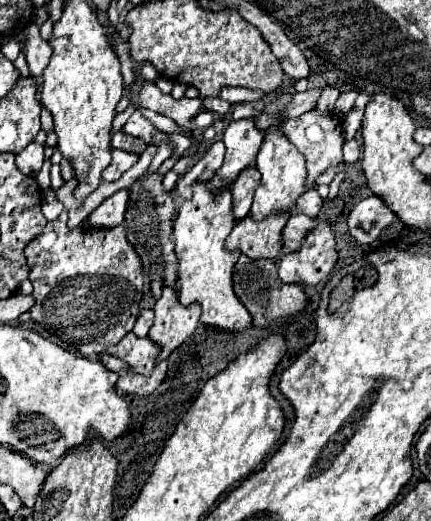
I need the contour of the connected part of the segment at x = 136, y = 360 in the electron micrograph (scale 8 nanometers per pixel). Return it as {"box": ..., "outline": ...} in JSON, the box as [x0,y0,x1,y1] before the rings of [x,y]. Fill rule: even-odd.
{"box":[107,332,159,376],"outline":[[[127,332],[127,336],[119,344],[107,348],[107,354],[113,354],[113,356],[121,358],[135,372],[139,372],[143,376],[149,376],[151,370],[153,370],[153,364],[157,360],[159,346],[155,346],[155,342],[151,342],[149,336],[139,338],[133,332]]]}

